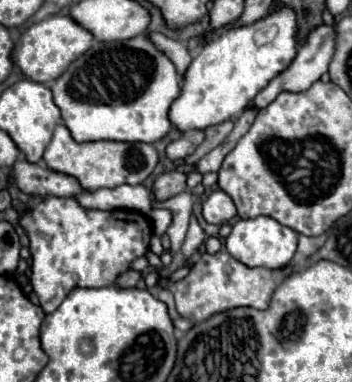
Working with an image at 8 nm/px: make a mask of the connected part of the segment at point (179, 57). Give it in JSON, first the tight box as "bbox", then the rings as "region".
{"bbox":[150,33,192,77],"region":[[[152,33],[150,39],[154,41],[154,45],[158,49],[162,49],[172,59],[172,63],[176,65],[176,71],[184,77],[188,65],[192,63],[192,55],[190,55],[188,47],[182,41],[174,41],[174,39],[170,39],[170,37],[162,35],[162,33]]]}

